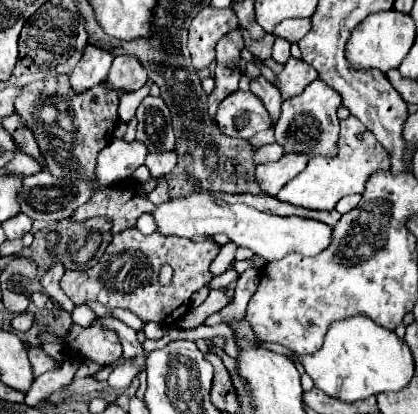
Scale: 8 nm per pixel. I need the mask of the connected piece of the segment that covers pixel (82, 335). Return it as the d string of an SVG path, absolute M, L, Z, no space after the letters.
M95 322L91 328L71 326L65 338L67 350L79 358L91 358L103 366L115 364L123 356L123 346L113 332L101 330Z

